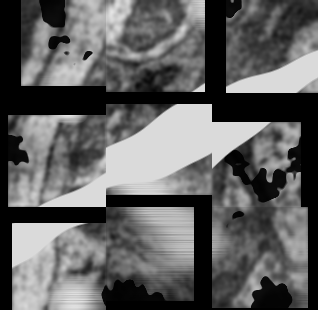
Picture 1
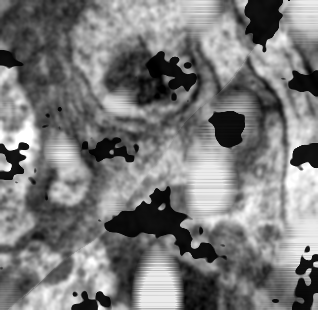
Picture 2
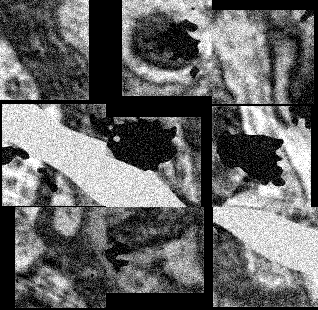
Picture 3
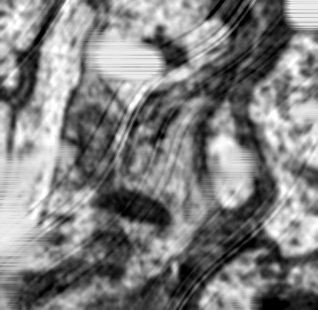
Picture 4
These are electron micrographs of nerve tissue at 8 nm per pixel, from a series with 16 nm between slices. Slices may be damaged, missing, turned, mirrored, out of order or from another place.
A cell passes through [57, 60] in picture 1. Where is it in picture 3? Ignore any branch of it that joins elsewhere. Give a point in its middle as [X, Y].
[237, 28]

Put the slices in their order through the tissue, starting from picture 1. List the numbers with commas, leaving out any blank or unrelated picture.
1, 3, 2, 4

